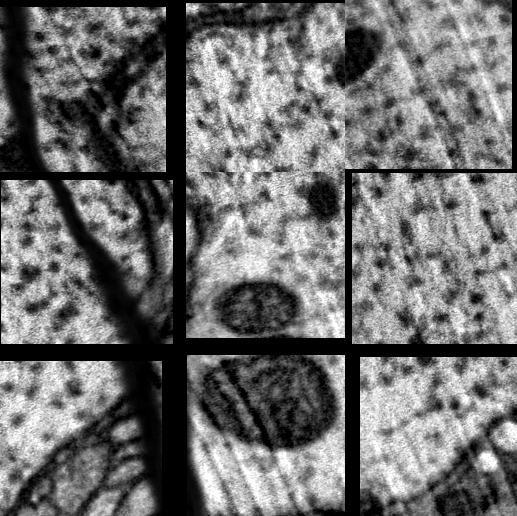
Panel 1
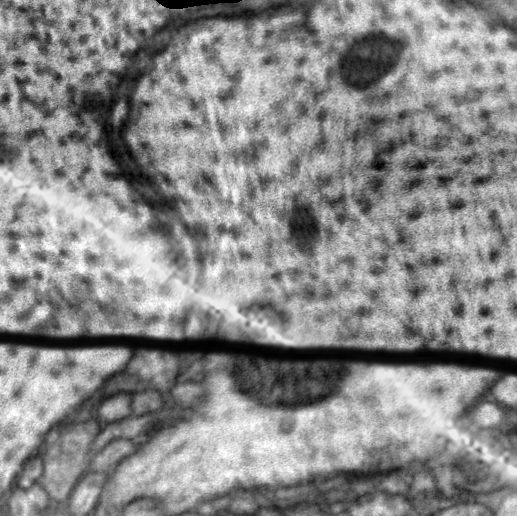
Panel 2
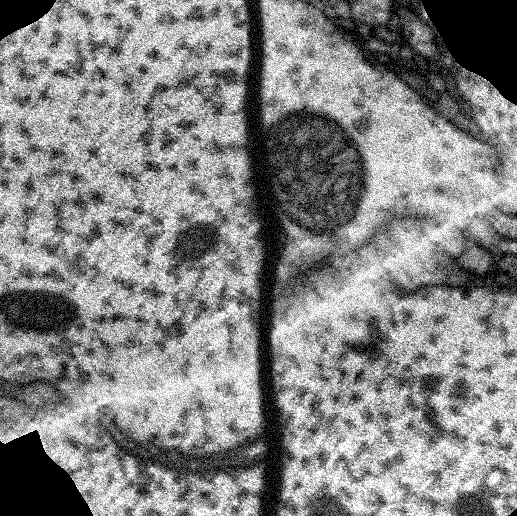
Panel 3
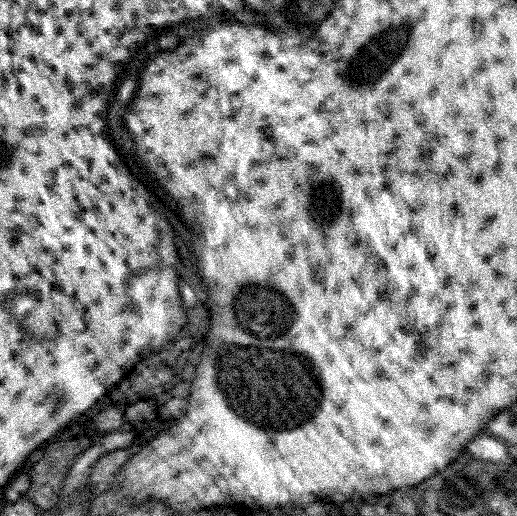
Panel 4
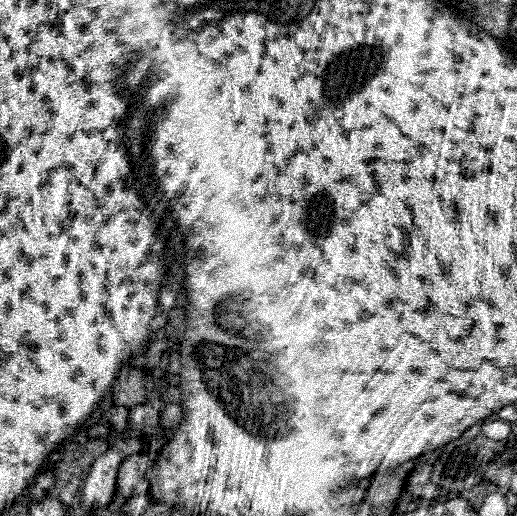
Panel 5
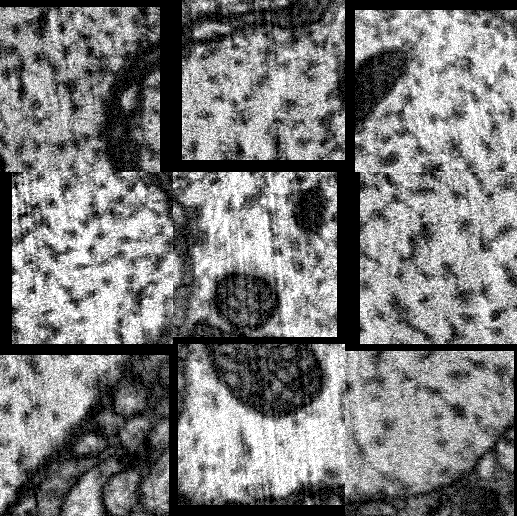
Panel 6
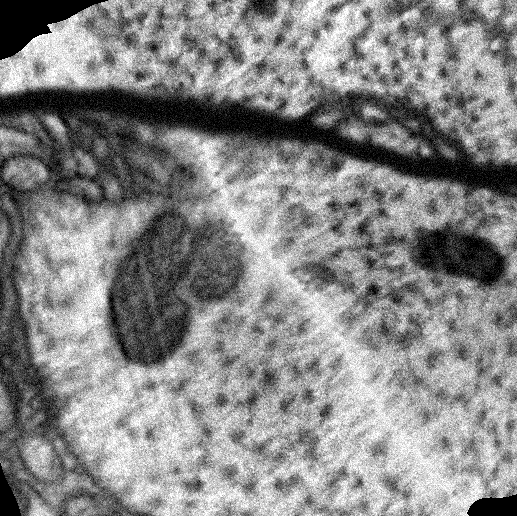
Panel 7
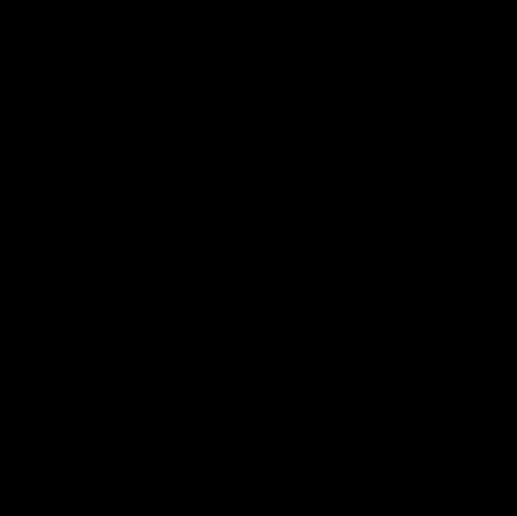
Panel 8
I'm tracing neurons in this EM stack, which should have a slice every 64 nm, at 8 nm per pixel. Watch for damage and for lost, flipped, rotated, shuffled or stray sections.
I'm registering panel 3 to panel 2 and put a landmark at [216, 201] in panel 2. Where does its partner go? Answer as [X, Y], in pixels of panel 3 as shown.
[237, 333]

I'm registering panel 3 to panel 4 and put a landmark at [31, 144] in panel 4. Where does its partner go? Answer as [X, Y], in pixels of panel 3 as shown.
[296, 495]

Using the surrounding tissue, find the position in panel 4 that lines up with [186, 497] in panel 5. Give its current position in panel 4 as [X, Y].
[168, 486]

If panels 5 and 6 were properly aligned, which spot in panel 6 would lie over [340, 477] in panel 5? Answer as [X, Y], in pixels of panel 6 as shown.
[367, 488]

